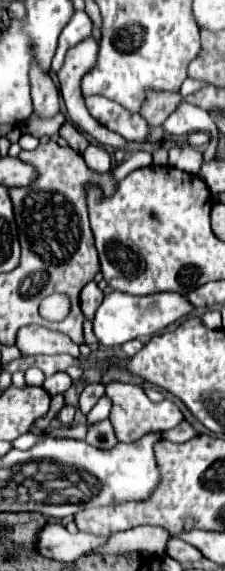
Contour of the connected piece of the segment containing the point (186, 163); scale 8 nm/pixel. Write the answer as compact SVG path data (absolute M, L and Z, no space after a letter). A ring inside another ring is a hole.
M189 144L187 146L175 146L173 150L169 150L169 164L179 168L179 170L185 170L185 172L199 174L199 168L203 164L203 154Z

